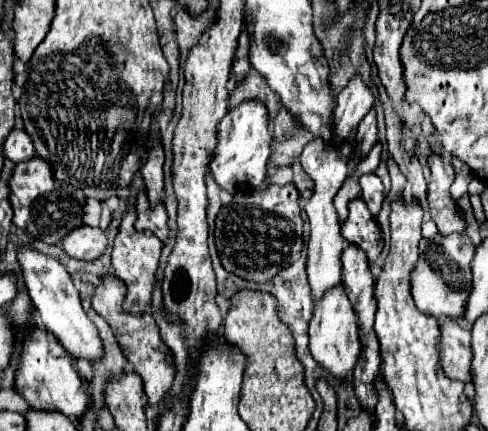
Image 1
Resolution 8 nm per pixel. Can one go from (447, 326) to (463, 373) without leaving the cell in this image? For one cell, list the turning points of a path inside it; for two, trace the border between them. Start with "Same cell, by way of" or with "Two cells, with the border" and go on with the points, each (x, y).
Same cell, by way of (456, 353), (461, 365)

